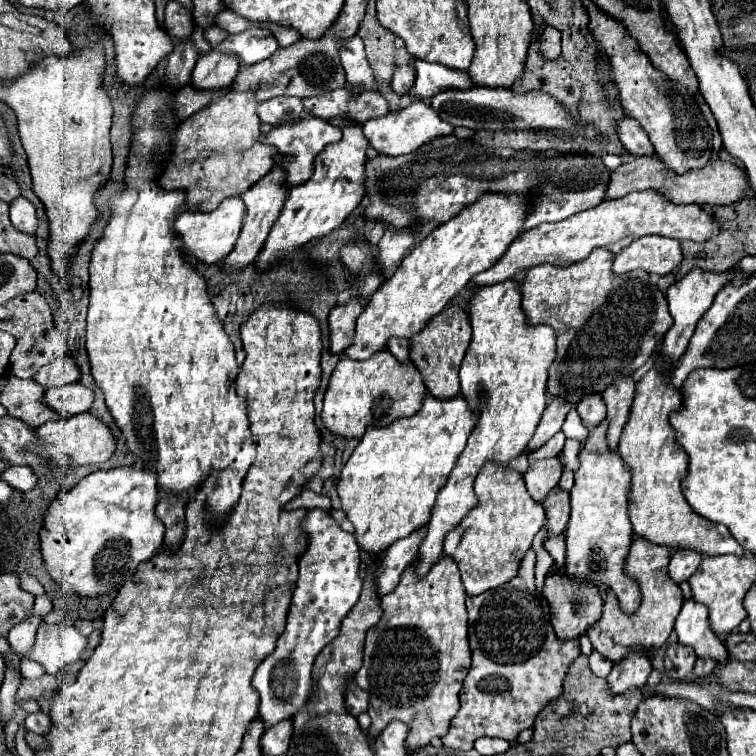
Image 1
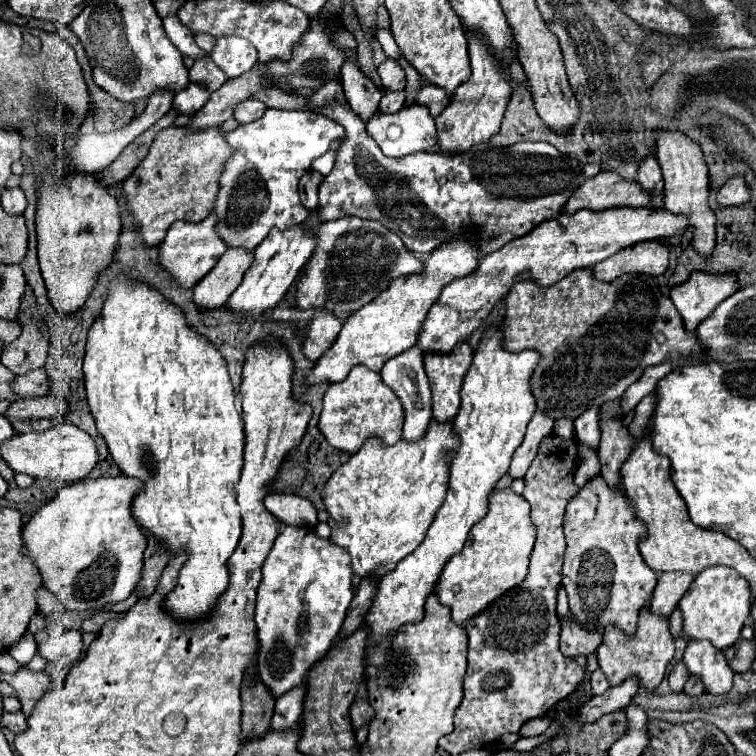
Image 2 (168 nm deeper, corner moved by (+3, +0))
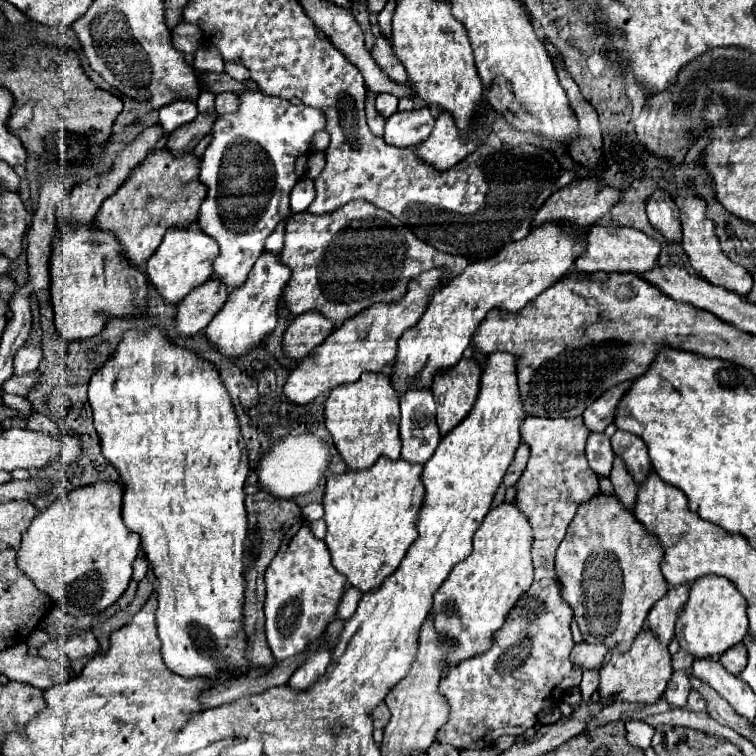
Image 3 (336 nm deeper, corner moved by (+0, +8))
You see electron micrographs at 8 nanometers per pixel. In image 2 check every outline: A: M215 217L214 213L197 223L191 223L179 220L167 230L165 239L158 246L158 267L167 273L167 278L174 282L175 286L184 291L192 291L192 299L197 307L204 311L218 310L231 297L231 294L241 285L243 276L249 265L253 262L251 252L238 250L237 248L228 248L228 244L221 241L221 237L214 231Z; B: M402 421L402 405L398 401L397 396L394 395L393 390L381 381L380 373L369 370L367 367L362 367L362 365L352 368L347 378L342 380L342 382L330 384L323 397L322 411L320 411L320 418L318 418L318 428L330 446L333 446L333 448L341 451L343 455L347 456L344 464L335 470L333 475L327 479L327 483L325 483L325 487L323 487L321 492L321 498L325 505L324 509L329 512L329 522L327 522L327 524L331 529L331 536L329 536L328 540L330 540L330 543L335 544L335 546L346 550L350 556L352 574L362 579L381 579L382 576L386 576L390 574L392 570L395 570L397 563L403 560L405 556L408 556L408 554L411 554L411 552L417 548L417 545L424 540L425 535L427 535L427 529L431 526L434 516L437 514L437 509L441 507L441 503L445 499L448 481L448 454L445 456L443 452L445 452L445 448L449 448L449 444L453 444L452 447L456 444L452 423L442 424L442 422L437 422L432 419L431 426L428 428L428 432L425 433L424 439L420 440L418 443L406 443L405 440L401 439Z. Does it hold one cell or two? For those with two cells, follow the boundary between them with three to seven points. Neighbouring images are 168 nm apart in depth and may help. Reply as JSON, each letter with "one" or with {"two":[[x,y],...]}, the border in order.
{"A":{"two":[[228,248],[217,260],[217,263],[190,289]]},"B":{"two":[[401,440],[387,446],[379,438],[368,438],[354,454],[347,456]]}}

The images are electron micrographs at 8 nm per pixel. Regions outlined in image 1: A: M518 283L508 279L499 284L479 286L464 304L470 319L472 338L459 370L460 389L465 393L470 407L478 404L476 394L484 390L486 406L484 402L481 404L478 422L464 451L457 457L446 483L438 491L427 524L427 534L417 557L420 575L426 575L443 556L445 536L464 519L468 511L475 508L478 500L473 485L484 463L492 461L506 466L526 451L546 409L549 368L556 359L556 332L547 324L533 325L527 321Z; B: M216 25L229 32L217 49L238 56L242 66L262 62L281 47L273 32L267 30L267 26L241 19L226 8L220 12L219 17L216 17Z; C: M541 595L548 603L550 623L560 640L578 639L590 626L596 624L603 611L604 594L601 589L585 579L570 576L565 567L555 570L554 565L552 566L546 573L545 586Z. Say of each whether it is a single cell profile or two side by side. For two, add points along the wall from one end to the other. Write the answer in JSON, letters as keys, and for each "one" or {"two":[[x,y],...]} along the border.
{"A":"one","B":{"two":[[259,26],[247,27],[229,35]]},"C":"one"}

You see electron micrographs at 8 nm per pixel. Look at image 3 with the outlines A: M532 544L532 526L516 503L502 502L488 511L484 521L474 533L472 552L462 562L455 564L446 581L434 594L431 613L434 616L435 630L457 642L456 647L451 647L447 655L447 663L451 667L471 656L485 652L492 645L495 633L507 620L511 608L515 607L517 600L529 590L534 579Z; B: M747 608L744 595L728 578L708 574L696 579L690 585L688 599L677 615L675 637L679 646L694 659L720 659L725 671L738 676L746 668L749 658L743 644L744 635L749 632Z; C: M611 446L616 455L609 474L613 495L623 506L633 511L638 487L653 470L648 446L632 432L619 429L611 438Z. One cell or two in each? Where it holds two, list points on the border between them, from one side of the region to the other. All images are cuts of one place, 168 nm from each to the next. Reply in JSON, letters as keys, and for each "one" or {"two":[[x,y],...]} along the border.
{"A":"one","B":{"two":[[742,642],[734,644],[718,658]]},"C":{"two":[[616,456],[623,462],[627,472],[639,484]]}}

